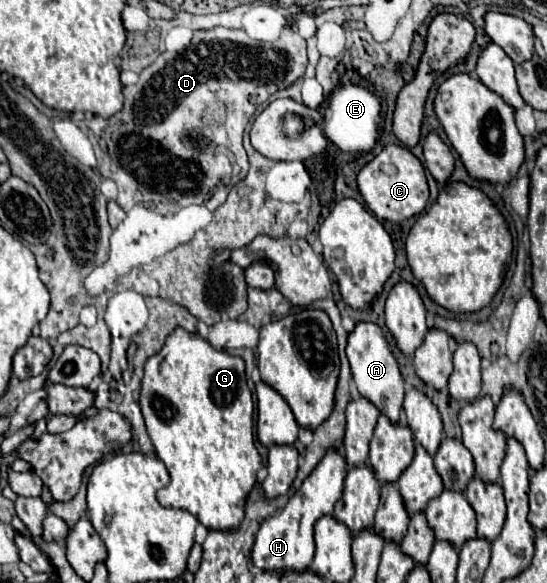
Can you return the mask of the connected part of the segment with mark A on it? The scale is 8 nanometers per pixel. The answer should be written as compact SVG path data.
M359 321L347 337L345 353L347 353L347 359L351 363L353 381L359 389L359 393L369 397L377 405L377 409L381 413L385 413L391 421L399 421L401 419L403 395L405 395L405 381L403 381L399 363L391 353L391 347L387 343L387 337L385 337L383 329L377 323Z

